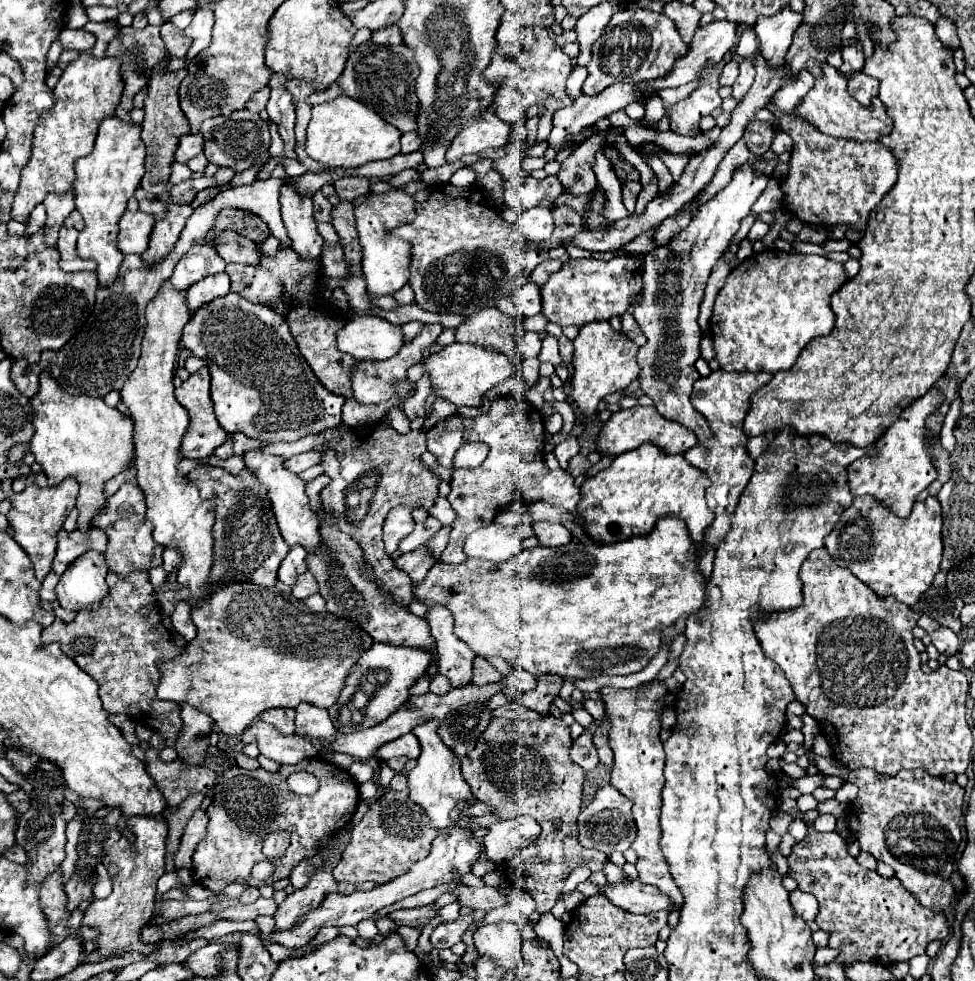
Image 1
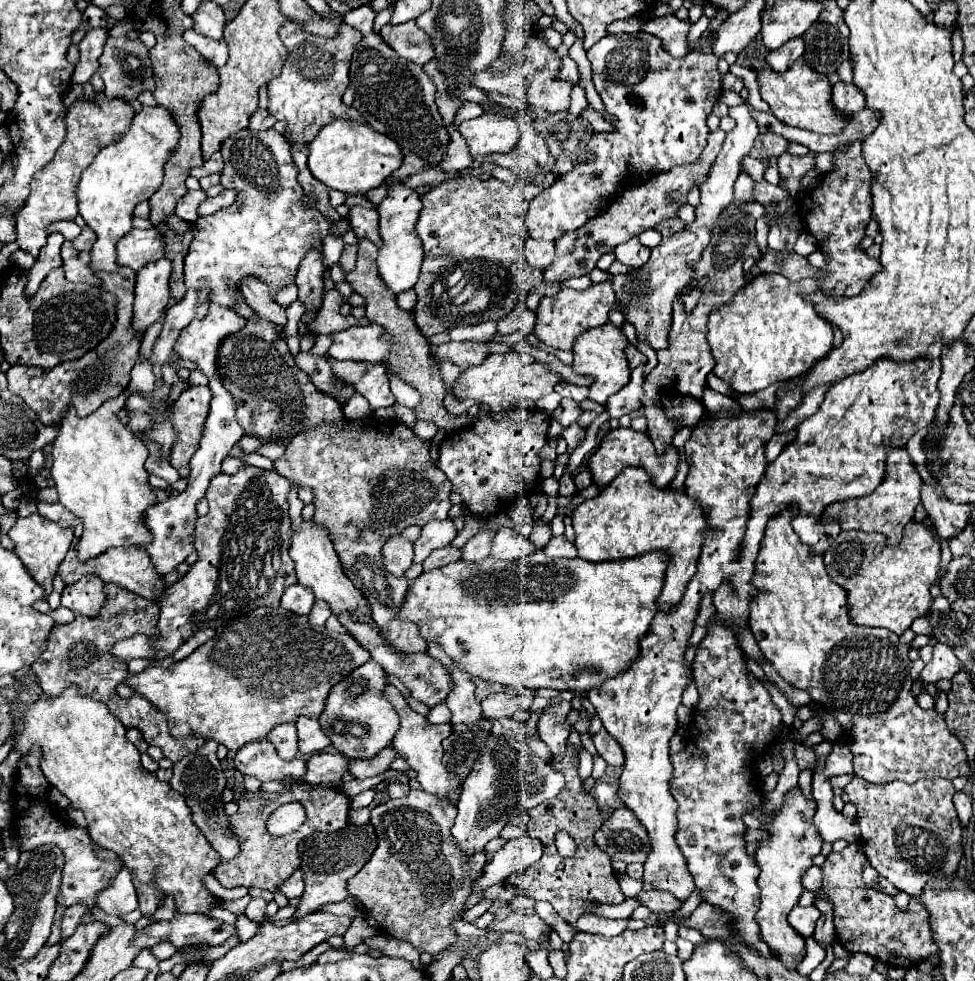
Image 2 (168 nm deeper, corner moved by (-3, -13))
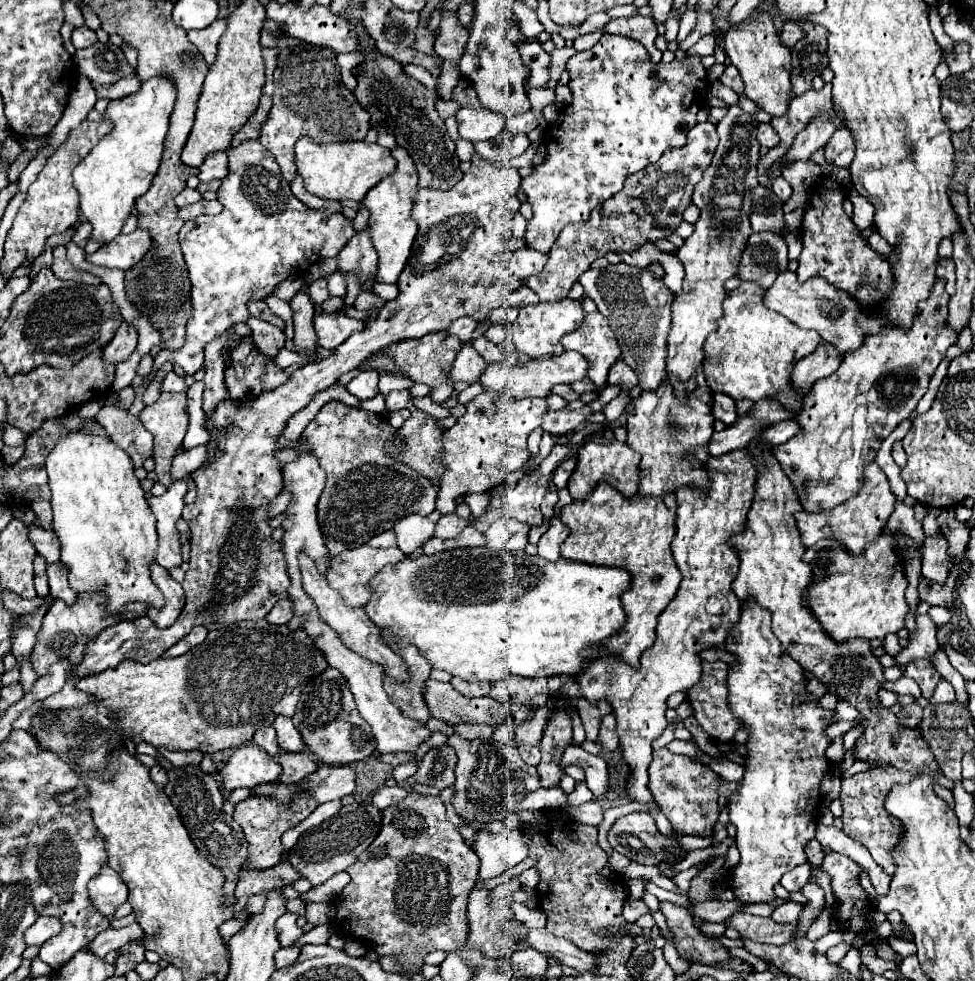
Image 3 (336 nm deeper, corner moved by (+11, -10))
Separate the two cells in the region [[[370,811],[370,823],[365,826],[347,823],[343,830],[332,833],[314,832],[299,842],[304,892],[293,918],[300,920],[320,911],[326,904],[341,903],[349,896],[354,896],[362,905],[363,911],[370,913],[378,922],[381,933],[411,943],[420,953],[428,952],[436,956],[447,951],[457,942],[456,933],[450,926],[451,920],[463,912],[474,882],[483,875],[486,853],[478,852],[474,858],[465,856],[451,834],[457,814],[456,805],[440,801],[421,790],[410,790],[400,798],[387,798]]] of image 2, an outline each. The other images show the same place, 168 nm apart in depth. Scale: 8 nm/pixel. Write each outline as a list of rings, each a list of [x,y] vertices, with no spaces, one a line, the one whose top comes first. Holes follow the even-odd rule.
[[[410,790],[410,792],[400,798],[387,798],[382,804],[375,806],[375,808],[370,811],[369,822],[373,825],[376,832],[376,838],[378,839],[377,849],[374,850],[373,855],[366,862],[365,866],[363,866],[357,874],[348,878],[346,883],[347,893],[350,894],[350,896],[354,896],[354,898],[360,902],[363,911],[370,913],[374,917],[379,924],[381,933],[411,943],[420,953],[428,952],[436,956],[439,953],[447,951],[447,949],[450,949],[451,945],[457,942],[456,933],[450,926],[451,920],[453,920],[456,914],[463,912],[462,909],[464,908],[467,897],[472,893],[474,882],[483,875],[483,868],[487,861],[486,853],[478,852],[475,854],[474,858],[465,856],[465,854],[459,850],[459,847],[457,847],[451,834],[451,827],[454,824],[457,814],[456,805],[448,803],[448,801],[440,801],[437,797],[426,794],[426,792],[421,790]]]
[[[347,823],[343,830],[332,833],[314,832],[301,840],[298,853],[301,859],[300,869],[304,872],[304,892],[300,896],[293,918],[297,921],[304,916],[320,911],[329,903],[341,903],[350,894],[347,893],[348,878],[354,876],[365,866],[366,862],[377,849],[376,832],[371,823],[356,826]]]

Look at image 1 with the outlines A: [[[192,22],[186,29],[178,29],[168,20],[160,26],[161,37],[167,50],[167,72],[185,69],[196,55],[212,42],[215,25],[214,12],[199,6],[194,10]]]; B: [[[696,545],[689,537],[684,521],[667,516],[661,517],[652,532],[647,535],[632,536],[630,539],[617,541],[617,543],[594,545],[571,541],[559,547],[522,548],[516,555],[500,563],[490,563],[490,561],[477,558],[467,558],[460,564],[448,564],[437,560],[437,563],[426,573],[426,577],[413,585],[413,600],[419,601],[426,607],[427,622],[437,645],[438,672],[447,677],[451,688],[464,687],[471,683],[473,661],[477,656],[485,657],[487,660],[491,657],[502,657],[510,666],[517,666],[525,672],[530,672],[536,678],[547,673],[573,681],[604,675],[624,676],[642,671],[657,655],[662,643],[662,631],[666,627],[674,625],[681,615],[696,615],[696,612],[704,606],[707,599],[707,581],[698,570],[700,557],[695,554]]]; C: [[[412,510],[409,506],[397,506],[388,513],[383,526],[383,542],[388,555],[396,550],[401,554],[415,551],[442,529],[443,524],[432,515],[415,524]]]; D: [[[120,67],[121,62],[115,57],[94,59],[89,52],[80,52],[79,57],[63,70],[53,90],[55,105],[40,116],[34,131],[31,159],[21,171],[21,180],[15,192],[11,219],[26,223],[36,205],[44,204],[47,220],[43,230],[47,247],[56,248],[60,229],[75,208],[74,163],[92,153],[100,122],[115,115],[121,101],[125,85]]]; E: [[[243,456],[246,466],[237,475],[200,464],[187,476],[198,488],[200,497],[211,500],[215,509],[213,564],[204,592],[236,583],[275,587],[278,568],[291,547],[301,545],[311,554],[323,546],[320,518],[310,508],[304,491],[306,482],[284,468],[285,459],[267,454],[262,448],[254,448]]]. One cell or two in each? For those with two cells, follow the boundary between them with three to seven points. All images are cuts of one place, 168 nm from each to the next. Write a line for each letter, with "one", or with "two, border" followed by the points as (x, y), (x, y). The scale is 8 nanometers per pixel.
A: two, border (183, 30), (192, 39), (186, 55), (188, 62)
B: two, border (426, 607), (434, 604), (443, 606), (451, 614), (452, 631), (476, 656)
C: two, border (415, 524), (398, 544), (399, 549)
D: two, border (72, 188), (63, 194), (50, 192), (43, 199), (43, 203)
E: two, border (246, 466), (267, 489), (279, 532), (290, 547)

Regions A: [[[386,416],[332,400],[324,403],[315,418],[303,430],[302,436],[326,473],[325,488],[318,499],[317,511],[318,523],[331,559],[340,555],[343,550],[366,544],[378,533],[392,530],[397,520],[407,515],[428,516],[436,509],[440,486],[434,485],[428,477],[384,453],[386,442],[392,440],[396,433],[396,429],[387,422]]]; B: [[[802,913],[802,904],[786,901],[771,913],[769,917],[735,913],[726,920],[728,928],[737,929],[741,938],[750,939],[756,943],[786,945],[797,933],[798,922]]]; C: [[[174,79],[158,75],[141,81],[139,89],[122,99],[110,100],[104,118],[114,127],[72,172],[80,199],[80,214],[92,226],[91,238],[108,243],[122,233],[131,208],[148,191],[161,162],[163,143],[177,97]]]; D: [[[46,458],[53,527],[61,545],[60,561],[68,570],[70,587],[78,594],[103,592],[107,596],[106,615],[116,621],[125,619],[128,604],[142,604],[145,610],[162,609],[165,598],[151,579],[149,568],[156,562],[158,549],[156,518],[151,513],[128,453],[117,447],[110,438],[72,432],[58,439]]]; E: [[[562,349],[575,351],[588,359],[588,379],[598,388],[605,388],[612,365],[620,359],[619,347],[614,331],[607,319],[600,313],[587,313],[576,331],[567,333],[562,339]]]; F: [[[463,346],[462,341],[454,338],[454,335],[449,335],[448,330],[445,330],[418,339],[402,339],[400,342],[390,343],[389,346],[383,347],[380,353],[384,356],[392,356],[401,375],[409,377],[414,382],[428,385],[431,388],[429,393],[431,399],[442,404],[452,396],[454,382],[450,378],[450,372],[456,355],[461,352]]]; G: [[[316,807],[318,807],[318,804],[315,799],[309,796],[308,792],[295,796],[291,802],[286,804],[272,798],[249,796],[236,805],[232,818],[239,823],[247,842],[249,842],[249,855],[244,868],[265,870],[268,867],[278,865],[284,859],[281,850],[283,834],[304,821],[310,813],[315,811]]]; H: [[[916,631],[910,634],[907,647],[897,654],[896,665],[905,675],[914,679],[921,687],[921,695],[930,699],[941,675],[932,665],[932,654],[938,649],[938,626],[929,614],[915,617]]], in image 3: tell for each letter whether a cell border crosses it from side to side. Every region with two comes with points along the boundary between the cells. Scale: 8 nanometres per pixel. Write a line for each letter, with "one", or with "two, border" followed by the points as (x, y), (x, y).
A: one
B: two, border (771, 916), (774, 920), (781, 923), (797, 922)
C: one
D: one
E: one
F: one
G: one
H: two, border (931, 662), (925, 658), (915, 658), (905, 664), (896, 663)

